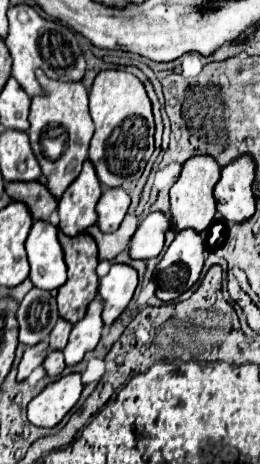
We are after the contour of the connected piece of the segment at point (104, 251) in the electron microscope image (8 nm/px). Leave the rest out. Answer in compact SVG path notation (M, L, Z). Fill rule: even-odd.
M126 214L120 228L116 232L112 232L112 234L104 234L104 232L100 232L98 224L92 224L86 232L94 236L94 240L98 244L100 260L112 260L120 252L124 252L128 248L130 240L132 240L136 228L138 228L138 222L140 222L140 218L136 214Z

